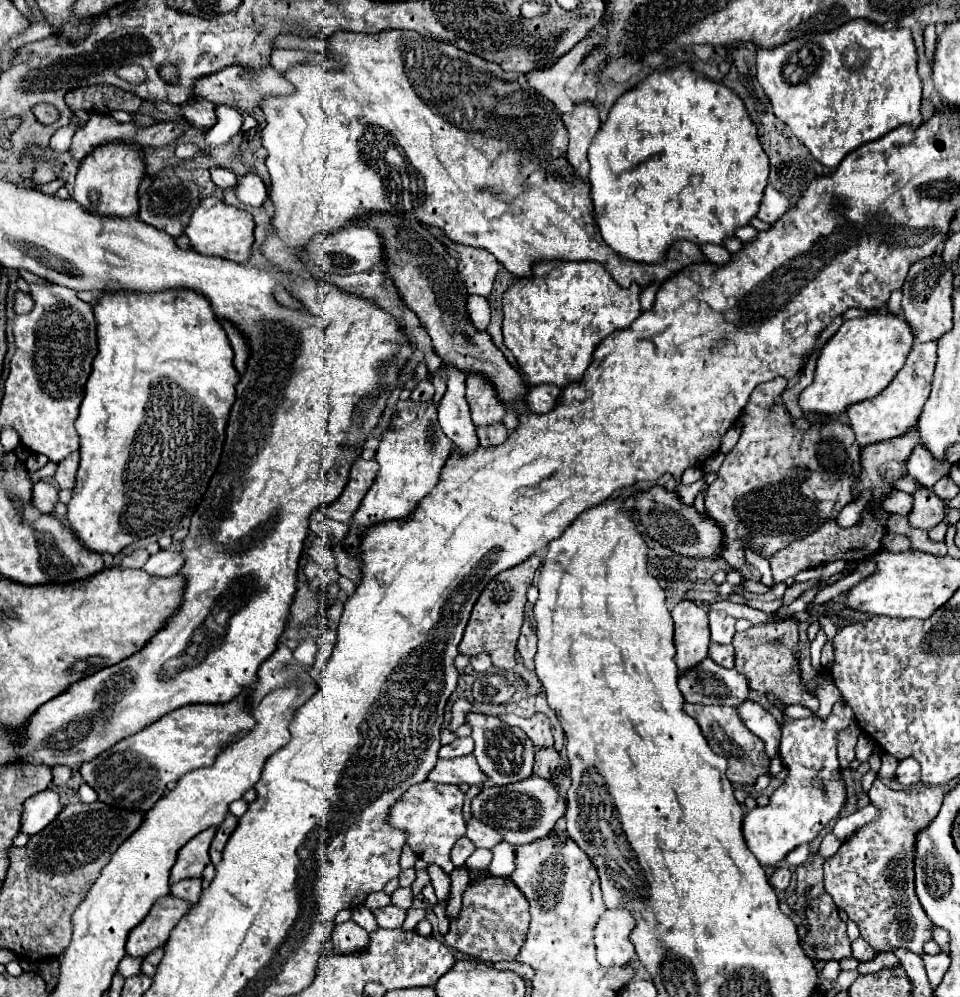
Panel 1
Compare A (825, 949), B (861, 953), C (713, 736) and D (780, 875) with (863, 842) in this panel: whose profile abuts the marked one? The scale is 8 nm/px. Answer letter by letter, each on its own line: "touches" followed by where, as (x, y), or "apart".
A: touches (834, 904)
B: touches (869, 944)
C: apart
D: apart

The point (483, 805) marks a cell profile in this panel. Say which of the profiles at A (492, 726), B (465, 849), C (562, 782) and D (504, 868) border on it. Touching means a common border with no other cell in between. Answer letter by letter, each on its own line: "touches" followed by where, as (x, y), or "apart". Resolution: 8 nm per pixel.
A: touches (509, 783)
B: apart
C: touches (550, 782)
D: touches (509, 843)

